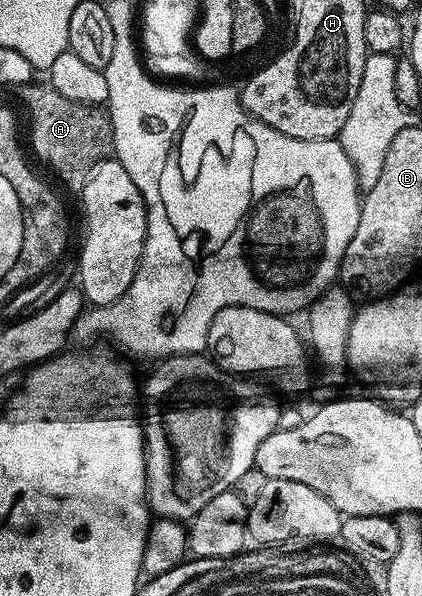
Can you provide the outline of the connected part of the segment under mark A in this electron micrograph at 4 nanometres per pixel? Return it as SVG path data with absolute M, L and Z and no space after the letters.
M33 81L19 88L20 99L28 110L28 127L32 130L32 151L76 193L83 192L90 173L98 161L109 158L112 150L112 122L107 110L94 103L70 101L47 82Z

